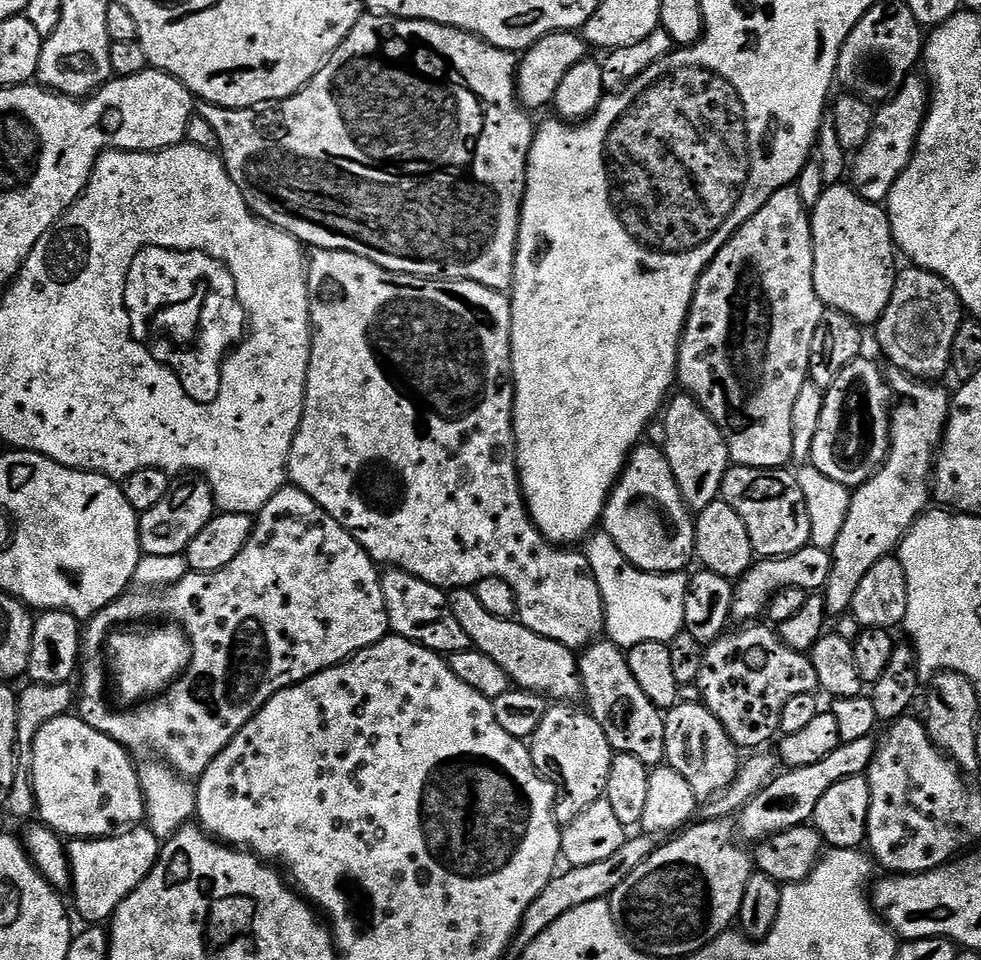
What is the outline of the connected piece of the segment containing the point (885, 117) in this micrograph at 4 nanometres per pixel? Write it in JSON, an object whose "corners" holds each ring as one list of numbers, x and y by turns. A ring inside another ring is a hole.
{"corners":[[909,76,891,100,881,103,875,109,876,124,872,128,870,138,851,157,850,187,871,204,883,205,887,201,894,182,916,151,916,139,920,136,920,127,924,124,930,103,929,89,925,81,920,81,918,76]]}

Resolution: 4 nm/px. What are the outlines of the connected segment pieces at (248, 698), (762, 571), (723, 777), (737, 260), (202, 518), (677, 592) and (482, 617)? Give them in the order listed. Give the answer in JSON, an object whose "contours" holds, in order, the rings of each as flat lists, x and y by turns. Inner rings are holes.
{"contours":[[[295,486,280,488,278,494,274,494,274,498,270,498,270,502,266,502,262,506,262,510,255,513,250,538,246,542,246,546,242,546,242,554,238,554,238,558,234,558,234,562,230,562,230,566,222,566,222,570,217,572,193,572,188,570,185,573,185,576,183,573,171,586,164,586,159,590,148,590,152,592,129,590,114,602,110,602,110,606,103,608,91,623,83,629,82,651,78,665,82,676,84,672,84,681,81,682,80,688,78,684,78,715,80,719,86,721,90,726,94,726,94,730,114,738,114,742,118,742,123,748,127,748,129,753,137,754,136,752,144,752,147,748,152,752,157,752,160,755,157,757,181,778,199,778,210,766,210,762,214,762,214,758,218,754,222,754,224,747,236,737,238,730,242,730,242,726,246,726,246,722,250,722,250,718,254,718,254,714,258,714,258,710,262,710,262,706,266,706,266,702,270,702,270,698,274,698,274,694,278,694,295,684,301,684,306,678,310,678,327,668,332,668,335,664,343,664,345,660,355,656,356,653,377,644,390,632,388,616,384,613,384,599,382,598,382,586,380,585,381,573,372,557,357,542,351,532,347,532,334,518,330,518,330,514,326,514,326,510,322,510,322,506,318,506,318,502,314,502,314,498,310,498,310,494,306,494],[160,615,173,616,177,621,172,620,179,625,184,635,187,636,192,648,192,657,189,660,188,668,184,670,182,678,177,679,163,695,145,703,143,705,145,708,141,712,111,712,108,709,108,700,104,697,106,672,102,667,102,649,105,647,110,630,117,627,116,620,136,620,139,616]],[[806,547,789,556,760,558,735,581,732,589,732,620,744,626,756,622,765,615,770,598,783,588,823,590,830,576,832,554,827,548]],[[678,702,667,709,664,716,664,755,667,767,678,770,686,782,690,782,690,790,698,798,715,798,725,792,736,777,741,766,741,757,735,742,726,734,726,730,718,718,703,702,684,704]],[[789,186,778,190,734,233,718,250,718,254,709,262,708,269,700,276,692,295,692,305,688,311,688,320,684,323,684,332,680,336,680,349,676,363,676,378,687,395,696,399,702,410,706,412,718,426,728,447,728,458,733,465,741,464,751,468,782,468,787,469,793,463,792,459,792,427,790,418,794,418,794,401,798,399,798,390,809,383,808,367,810,366,810,346,814,346,814,330,818,330,818,322,825,314,823,302,814,290,814,250,812,249,812,222,809,209,802,206,802,198,798,198,798,190]],[[184,474,177,482,169,483,166,498,150,510,139,513,140,517,140,551,145,557,172,558,187,553,190,542,202,531,202,526,217,515,216,500,212,497,212,488,207,480,199,474]],[[603,530,593,531,587,537,586,555,588,565,598,582,598,590,602,594,604,603,604,627,607,639,618,645,622,650,638,646,642,642,662,642,667,644,669,640,684,631,684,607,686,606,686,594,688,593,689,577,684,572,643,572,633,566,630,561,614,546,610,534]],[[472,588,451,589,448,608,454,618,458,618,462,630,466,630,469,645,475,651,486,654,486,658,494,658,494,662,506,670,509,681,517,689,533,692,549,702,576,702,581,699,580,665,573,649,550,638,542,638,542,634,534,634,534,630,526,630,519,619,490,614]]]}

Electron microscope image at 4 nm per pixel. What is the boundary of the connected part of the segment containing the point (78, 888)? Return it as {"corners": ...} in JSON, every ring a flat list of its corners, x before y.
{"corners":[[133,826,127,830,117,831,111,836,97,836,94,840,69,839,66,847,72,871,70,893,72,892,72,900,76,903,75,915,80,915,85,920,83,923,88,926,100,926,111,921,118,906,122,906,126,897,134,890,138,890,138,886,142,886,150,870,154,870,161,843,161,837,155,836,146,826]]}

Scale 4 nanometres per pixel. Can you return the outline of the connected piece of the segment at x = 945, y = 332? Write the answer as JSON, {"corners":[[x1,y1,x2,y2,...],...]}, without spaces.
{"corners":[[907,267,897,271,890,302,874,325,876,340,895,371,921,382,936,382,952,363,954,334,958,334,962,305,958,294,938,274]]}

